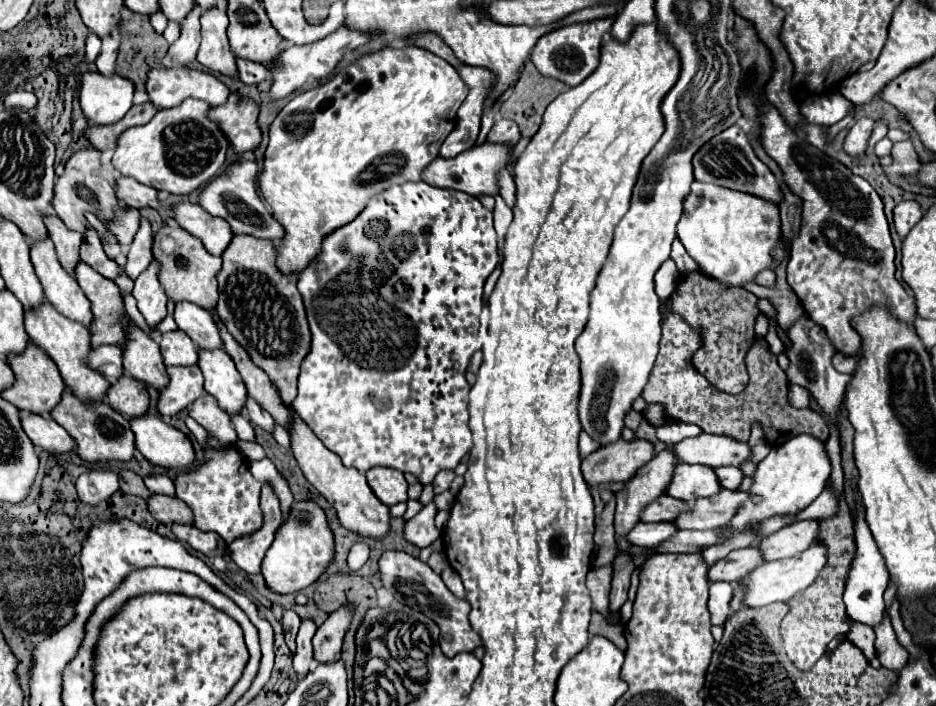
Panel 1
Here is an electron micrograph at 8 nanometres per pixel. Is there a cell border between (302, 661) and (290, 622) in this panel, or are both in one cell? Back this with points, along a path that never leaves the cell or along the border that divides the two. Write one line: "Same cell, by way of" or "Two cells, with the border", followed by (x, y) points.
Two cells, with the border (292, 651), (296, 649), (296, 637), (302, 621)

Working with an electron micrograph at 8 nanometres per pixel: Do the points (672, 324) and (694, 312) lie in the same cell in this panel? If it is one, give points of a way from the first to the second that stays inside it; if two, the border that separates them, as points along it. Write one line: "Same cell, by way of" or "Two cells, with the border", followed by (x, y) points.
Two cells, with the border (668, 301), (670, 302), (670, 307), (678, 315), (681, 315), (687, 324), (690, 324), (693, 328), (698, 328), (703, 339)

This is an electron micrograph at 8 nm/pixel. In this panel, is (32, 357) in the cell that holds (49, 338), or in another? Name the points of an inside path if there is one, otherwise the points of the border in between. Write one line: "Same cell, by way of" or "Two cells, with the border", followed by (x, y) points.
Two cells, with the border (31, 342), (41, 347), (42, 351), (45, 351), (46, 355), (53, 359), (53, 362), (58, 366), (66, 387)

